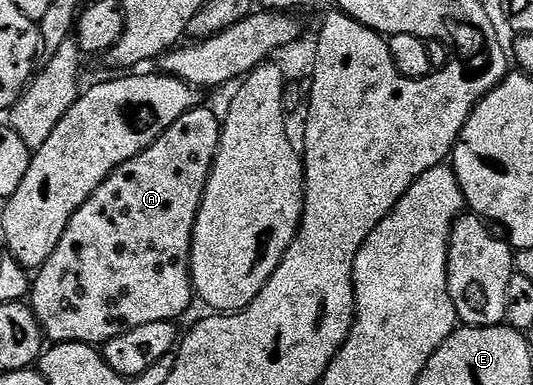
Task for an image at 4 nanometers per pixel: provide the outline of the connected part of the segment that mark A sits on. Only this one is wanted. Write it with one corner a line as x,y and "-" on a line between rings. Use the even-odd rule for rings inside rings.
202,104
196,110
187,112
155,140
139,156
127,160
117,171
104,182
97,191
91,195
71,216
55,252
36,271
37,279
31,282
31,305
35,316
41,321
42,331
50,343
60,342
84,342
90,344
104,344
127,332
132,326
142,326
143,324
155,324
156,322
171,322
180,319
180,314
195,302
195,291
193,289
193,272
189,269
189,252
193,249
193,229
197,223
197,213
201,207
201,201
205,195
205,189
209,183
209,174
213,170
213,161
217,155
217,149
221,146
221,128
223,125
219,114
213,110
208,110
208,105

